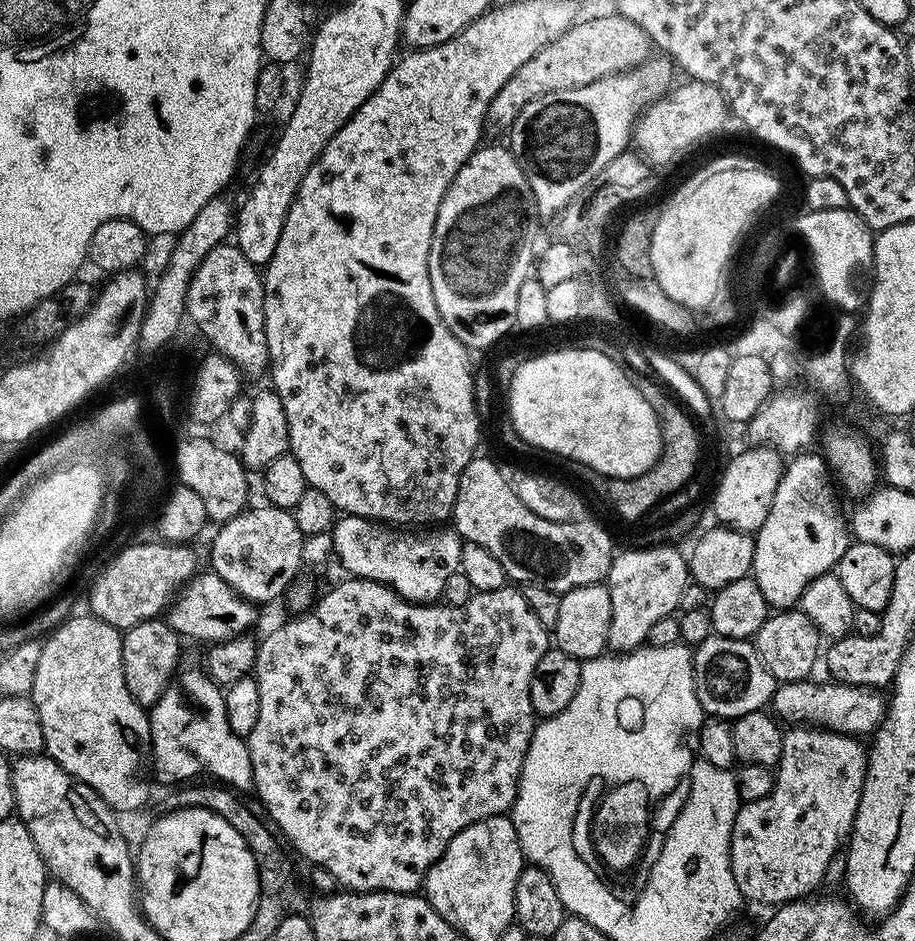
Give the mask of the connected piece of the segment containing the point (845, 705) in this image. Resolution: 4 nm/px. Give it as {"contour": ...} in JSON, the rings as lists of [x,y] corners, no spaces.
{"contour":[[[812,678],[795,680],[789,684],[780,684],[777,687],[770,701],[771,711],[777,721],[783,722],[788,726],[826,728],[830,732],[841,732],[845,736],[855,736],[857,738],[864,738],[864,735],[867,737],[869,734],[875,733],[880,723],[884,721],[884,715],[888,712],[889,697],[881,689],[856,687],[853,684],[837,684],[835,682],[815,684],[814,681],[815,679]]]}

